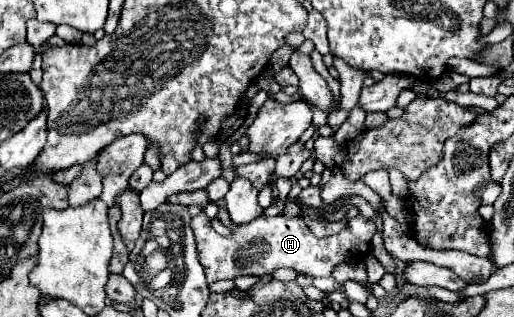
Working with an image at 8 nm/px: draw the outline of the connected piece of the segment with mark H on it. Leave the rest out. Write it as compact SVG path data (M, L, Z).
M205 212L193 216L191 228L197 238L197 252L199 262L205 270L207 282L217 280L231 280L235 276L251 274L251 276L267 276L277 268L293 268L299 274L307 276L331 276L333 268L343 262L353 262L363 258L371 248L371 238L375 234L375 222L371 218L365 218L357 214L353 220L349 220L347 228L343 228L339 234L327 236L327 238L315 238L311 230L305 226L303 218L289 218L289 216L273 216L265 218L259 216L251 224L237 226L233 236L225 238L217 234L211 226L211 220Z

